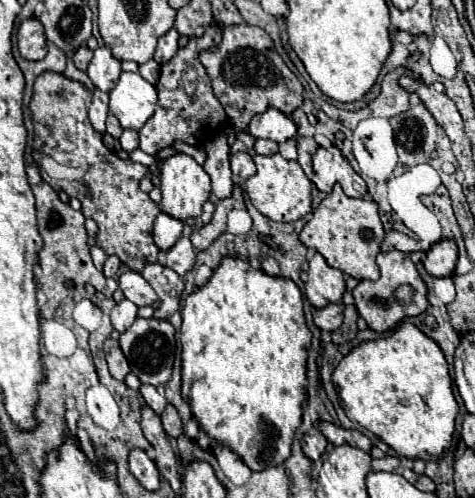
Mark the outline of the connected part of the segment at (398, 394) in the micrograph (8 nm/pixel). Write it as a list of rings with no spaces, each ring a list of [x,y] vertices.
[[[403,323],[387,337],[355,347],[335,367],[333,383],[345,415],[385,441],[399,455],[433,461],[449,449],[459,411],[453,397],[449,365],[439,345],[415,325]]]

